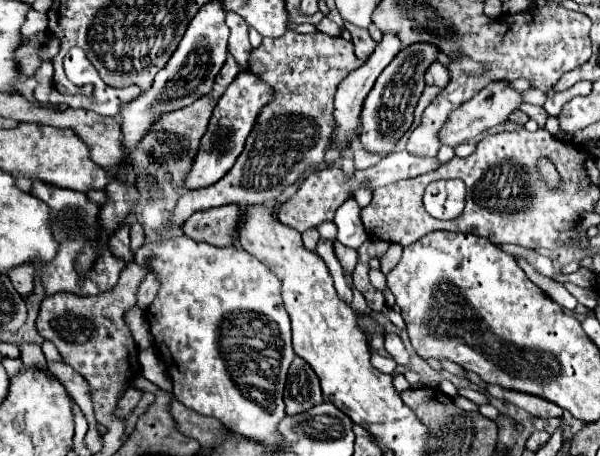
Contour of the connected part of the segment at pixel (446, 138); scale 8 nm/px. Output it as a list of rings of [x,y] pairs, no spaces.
[[[497,81],[497,83],[489,83],[485,89],[481,89],[473,99],[465,101],[459,109],[455,109],[455,113],[451,113],[449,121],[443,125],[441,133],[439,133],[439,139],[443,145],[451,145],[451,147],[457,147],[459,143],[465,143],[469,139],[475,139],[477,135],[481,135],[483,131],[495,127],[495,125],[501,125],[509,119],[509,115],[513,111],[519,109],[519,105],[523,103],[521,99],[521,93],[515,91],[509,83],[503,83],[503,81]]]

